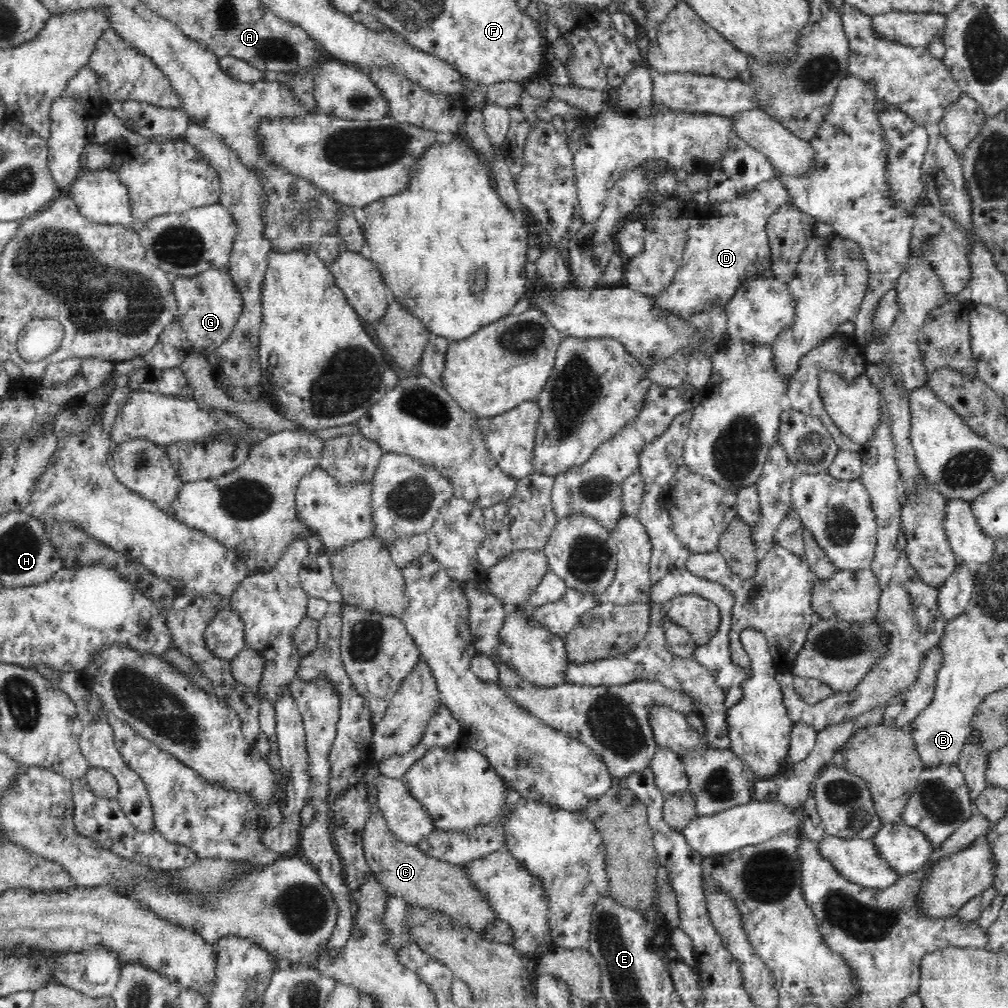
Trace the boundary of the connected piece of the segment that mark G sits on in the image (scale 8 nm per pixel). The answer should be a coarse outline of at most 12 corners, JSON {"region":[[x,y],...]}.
{"region":[[226,270],[172,277],[191,352],[226,341],[244,297]]}

